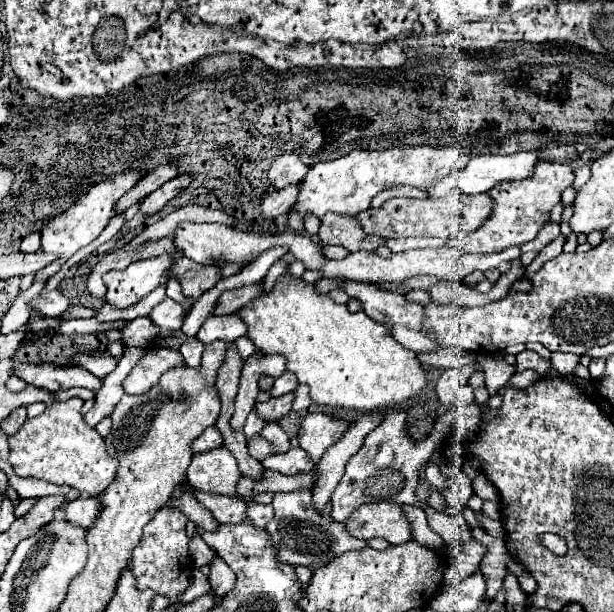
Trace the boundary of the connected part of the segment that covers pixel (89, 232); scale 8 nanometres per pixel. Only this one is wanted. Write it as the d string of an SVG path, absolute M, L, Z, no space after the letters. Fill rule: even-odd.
M123 173L121 177L115 177L115 179L109 179L109 181L99 181L85 195L81 195L77 199L77 203L71 205L63 215L55 217L47 227L43 227L41 229L41 251L43 253L53 253L53 255L57 255L57 259L53 263L45 265L43 269L39 269L33 279L35 281L47 281L49 277L57 275L59 269L71 259L71 255L75 255L83 245L93 243L101 235L101 231L105 229L109 219L113 217L115 201L119 197L123 197L139 179L141 179L139 173Z

